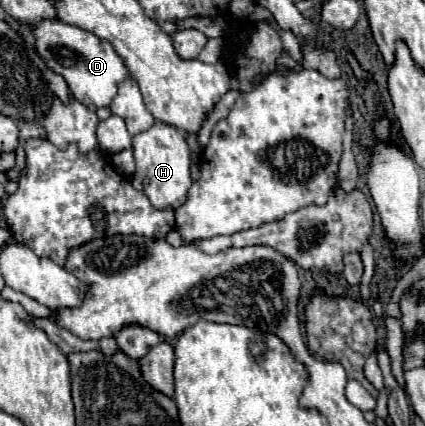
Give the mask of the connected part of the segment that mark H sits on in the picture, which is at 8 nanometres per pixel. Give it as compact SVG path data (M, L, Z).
M157 122L153 128L133 138L133 156L137 162L135 176L143 180L143 192L151 206L157 210L177 210L177 206L185 202L187 190L193 184L189 174L189 146L185 142L185 132Z

